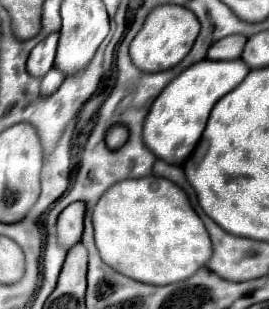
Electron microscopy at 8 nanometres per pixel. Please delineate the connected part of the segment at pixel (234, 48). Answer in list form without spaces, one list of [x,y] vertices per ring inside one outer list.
[[[229,35],[229,37],[217,41],[209,49],[207,59],[211,59],[211,61],[233,61],[233,59],[239,59],[241,53],[243,53],[245,41],[247,41],[245,35]]]

